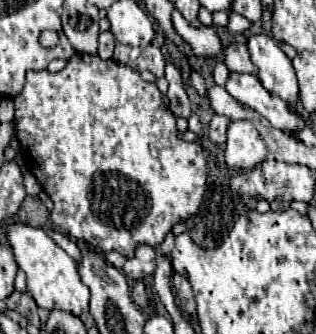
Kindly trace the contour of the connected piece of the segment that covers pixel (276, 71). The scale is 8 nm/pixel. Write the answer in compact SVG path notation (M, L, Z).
M252 35L246 45L252 55L252 63L258 67L258 79L262 87L266 87L270 95L286 99L290 107L296 107L300 97L298 77L286 53L274 43L274 39L266 35Z

